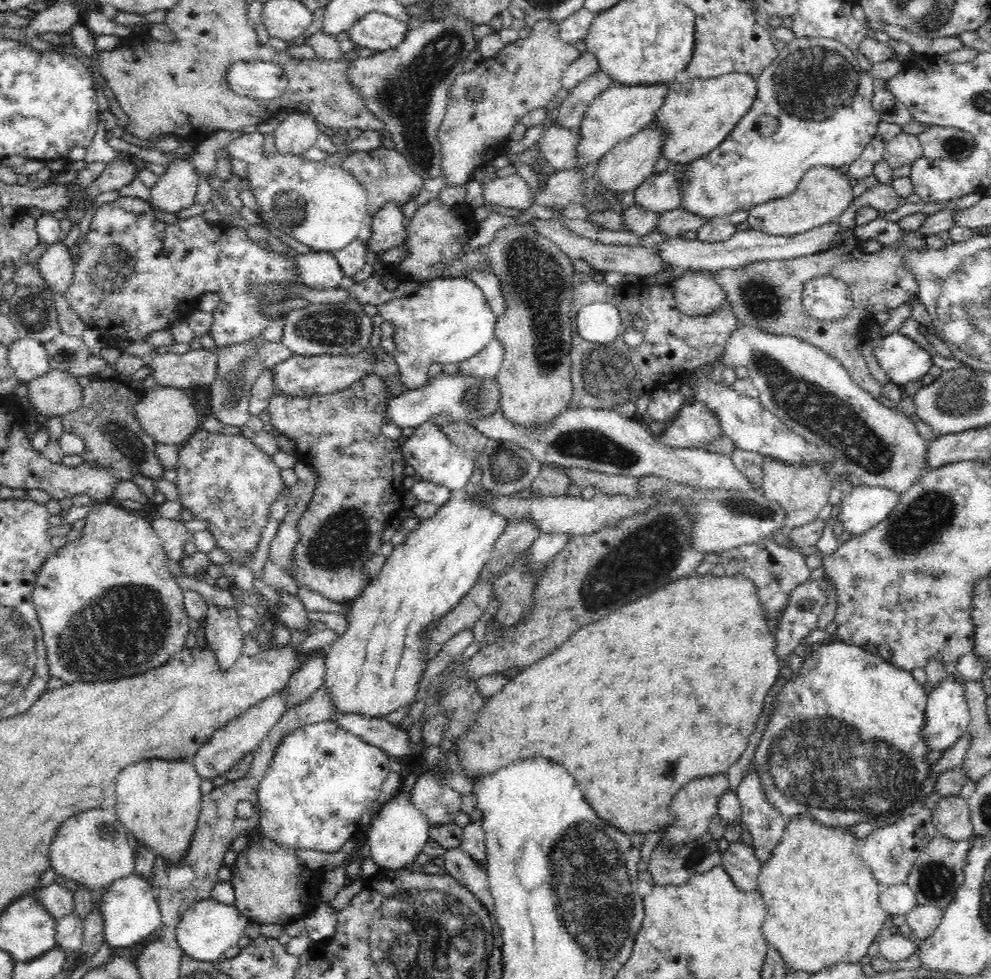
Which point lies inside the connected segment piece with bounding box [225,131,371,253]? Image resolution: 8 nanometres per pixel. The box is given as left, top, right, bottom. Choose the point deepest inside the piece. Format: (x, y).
(325, 207)

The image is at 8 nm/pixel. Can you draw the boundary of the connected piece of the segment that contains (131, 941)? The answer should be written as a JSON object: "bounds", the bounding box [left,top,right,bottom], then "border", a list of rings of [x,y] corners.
{"bounds":[102,872,162,949],"border":[[[135,872],[124,876],[109,885],[102,897],[102,915],[104,915],[104,939],[110,949],[130,948],[144,938],[162,928],[162,914],[153,888],[146,878]]]}

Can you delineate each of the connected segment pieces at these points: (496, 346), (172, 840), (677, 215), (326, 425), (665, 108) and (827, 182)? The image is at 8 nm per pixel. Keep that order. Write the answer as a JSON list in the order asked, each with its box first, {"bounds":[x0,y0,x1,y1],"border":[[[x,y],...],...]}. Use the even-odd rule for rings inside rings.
[{"bounds":[459,336,504,378],"border":[[[494,336],[484,350],[459,363],[459,374],[478,378],[497,378],[504,356],[501,342]]]},{"bounds":[112,760,203,864],"border":[[[142,760],[118,774],[116,804],[112,809],[139,844],[162,856],[165,862],[178,864],[184,860],[196,832],[203,801],[201,782],[193,760]]]},{"bounds":[657,206,708,237],"border":[[[681,206],[674,210],[668,210],[659,216],[657,230],[666,236],[680,237],[684,232],[698,231],[708,224],[708,218],[692,214]]]},{"bounds":[268,372,407,602],"border":[[[372,372],[361,379],[358,379],[354,384],[348,388],[340,389],[338,392],[330,392],[328,394],[314,395],[309,397],[288,396],[274,390],[272,398],[268,400],[268,412],[270,414],[270,421],[282,437],[288,437],[296,443],[296,456],[299,461],[308,464],[317,475],[318,485],[316,486],[313,498],[309,502],[308,509],[302,514],[302,518],[298,520],[298,544],[293,553],[293,566],[286,572],[298,584],[310,588],[314,592],[318,592],[333,600],[334,602],[352,602],[355,598],[361,595],[361,592],[370,584],[370,578],[365,576],[363,572],[364,564],[368,562],[373,555],[379,552],[382,544],[382,534],[387,524],[393,520],[393,517],[398,513],[399,496],[398,488],[402,483],[402,478],[405,476],[404,469],[407,466],[404,459],[400,443],[398,440],[389,440],[382,433],[382,425],[385,424],[385,413],[387,412],[388,400],[390,400],[390,393],[388,387],[384,383],[385,379],[382,372]]]},{"bounds":[655,72,758,164],"border":[[[730,72],[731,74],[718,76],[714,79],[696,79],[692,82],[674,81],[668,88],[662,106],[656,111],[655,124],[663,130],[665,141],[661,154],[670,164],[688,164],[708,154],[712,149],[724,142],[740,119],[750,110],[758,92],[757,78],[746,75],[745,72]]]},{"bounds":[747,167,854,236],"border":[[[812,167],[804,174],[792,194],[784,198],[768,200],[764,204],[756,204],[754,208],[750,208],[747,217],[749,229],[772,236],[796,236],[835,222],[854,200],[853,184],[849,175],[840,173],[836,168]]]}]

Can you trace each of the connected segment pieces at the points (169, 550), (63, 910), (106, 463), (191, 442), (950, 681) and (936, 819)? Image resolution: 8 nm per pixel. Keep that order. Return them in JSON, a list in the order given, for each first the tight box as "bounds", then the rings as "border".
[{"bounds":[151,517,193,562],"border":[[[155,517],[151,522],[154,532],[160,537],[162,548],[172,561],[182,562],[184,559],[184,546],[186,542],[193,542],[192,530],[186,529],[184,521],[180,518],[172,520],[171,518]]]},{"bounds":[34,883,74,922],"border":[[[53,883],[38,889],[34,896],[57,922],[74,913],[74,895],[64,885]]]},{"bounds":[62,378,165,480],"border":[[[93,378],[92,382],[83,388],[83,403],[75,411],[62,416],[62,425],[66,433],[76,434],[85,443],[82,454],[83,463],[111,470],[120,480],[131,480],[132,476],[142,474],[150,479],[162,478],[165,472],[160,459],[156,457],[156,443],[150,437],[135,417],[134,407],[139,401],[140,392],[134,391],[119,378]]]},{"bounds":[175,429,285,564],"border":[[[199,429],[186,443],[180,445],[178,456],[178,476],[175,484],[178,487],[178,500],[182,507],[192,512],[194,518],[208,523],[207,530],[216,539],[216,547],[220,548],[230,558],[245,564],[247,555],[252,557],[252,550],[258,546],[262,538],[262,529],[268,524],[270,507],[279,499],[285,487],[281,470],[274,460],[256,448],[254,442],[246,436],[230,436],[230,434],[210,433]]]},{"bounds":[923,674,971,752],"border":[[[946,674],[942,682],[936,688],[932,688],[927,697],[925,708],[925,723],[923,726],[923,739],[929,746],[929,750],[944,752],[958,742],[960,736],[967,732],[971,716],[969,706],[965,698],[965,689],[952,674]]]},{"bounds":[932,794,974,840],"border":[[[959,794],[941,797],[933,808],[932,823],[937,834],[950,840],[968,840],[974,835],[968,801]]]}]

